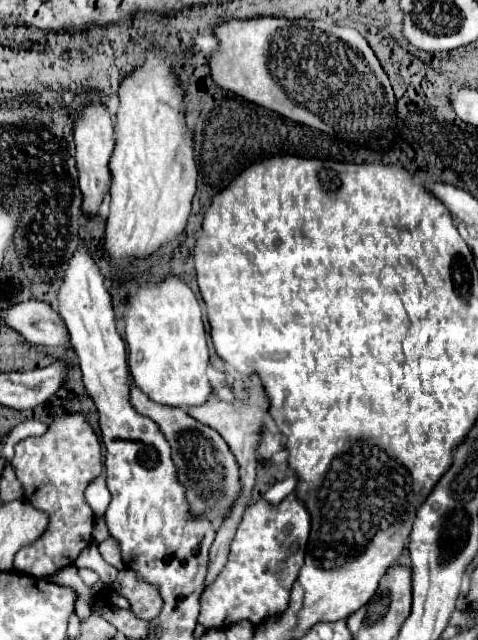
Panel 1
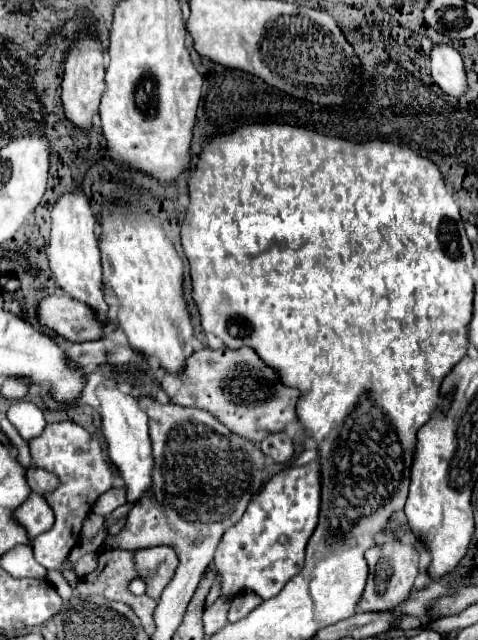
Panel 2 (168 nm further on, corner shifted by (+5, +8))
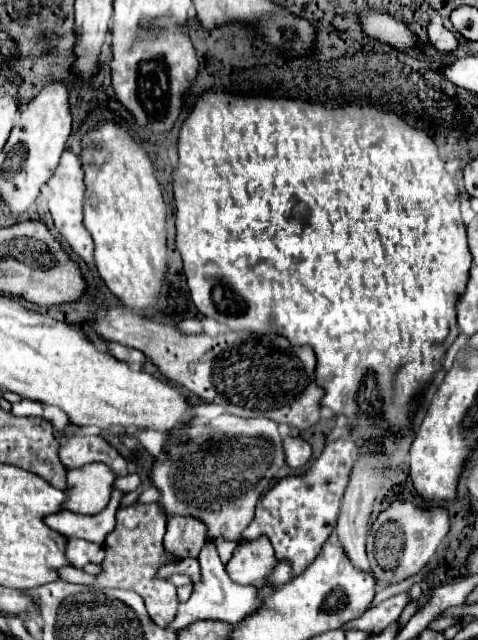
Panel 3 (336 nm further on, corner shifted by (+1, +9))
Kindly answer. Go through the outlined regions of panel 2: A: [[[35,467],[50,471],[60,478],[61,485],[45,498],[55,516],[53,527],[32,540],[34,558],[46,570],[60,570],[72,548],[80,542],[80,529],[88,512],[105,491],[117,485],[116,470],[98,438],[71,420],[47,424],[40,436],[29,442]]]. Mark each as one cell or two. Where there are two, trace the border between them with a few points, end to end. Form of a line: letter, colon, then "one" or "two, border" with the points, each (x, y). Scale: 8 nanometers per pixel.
A: one

